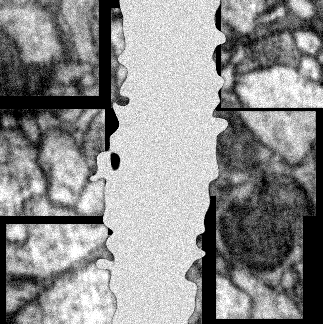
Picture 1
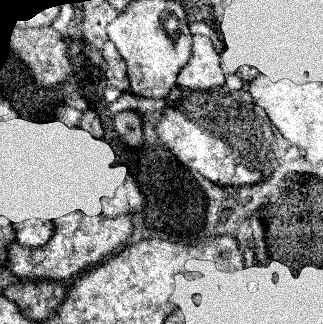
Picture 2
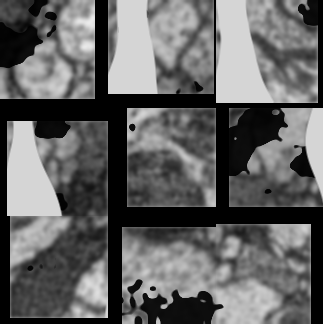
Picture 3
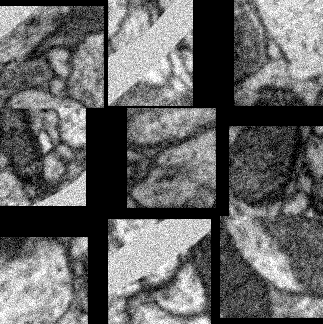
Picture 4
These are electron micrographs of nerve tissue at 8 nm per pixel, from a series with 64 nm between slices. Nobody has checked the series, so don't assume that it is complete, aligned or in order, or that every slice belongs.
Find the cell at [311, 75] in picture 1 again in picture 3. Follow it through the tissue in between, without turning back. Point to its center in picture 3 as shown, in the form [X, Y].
[221, 273]

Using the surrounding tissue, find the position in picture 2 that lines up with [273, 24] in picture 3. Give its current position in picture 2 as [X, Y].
[69, 248]

